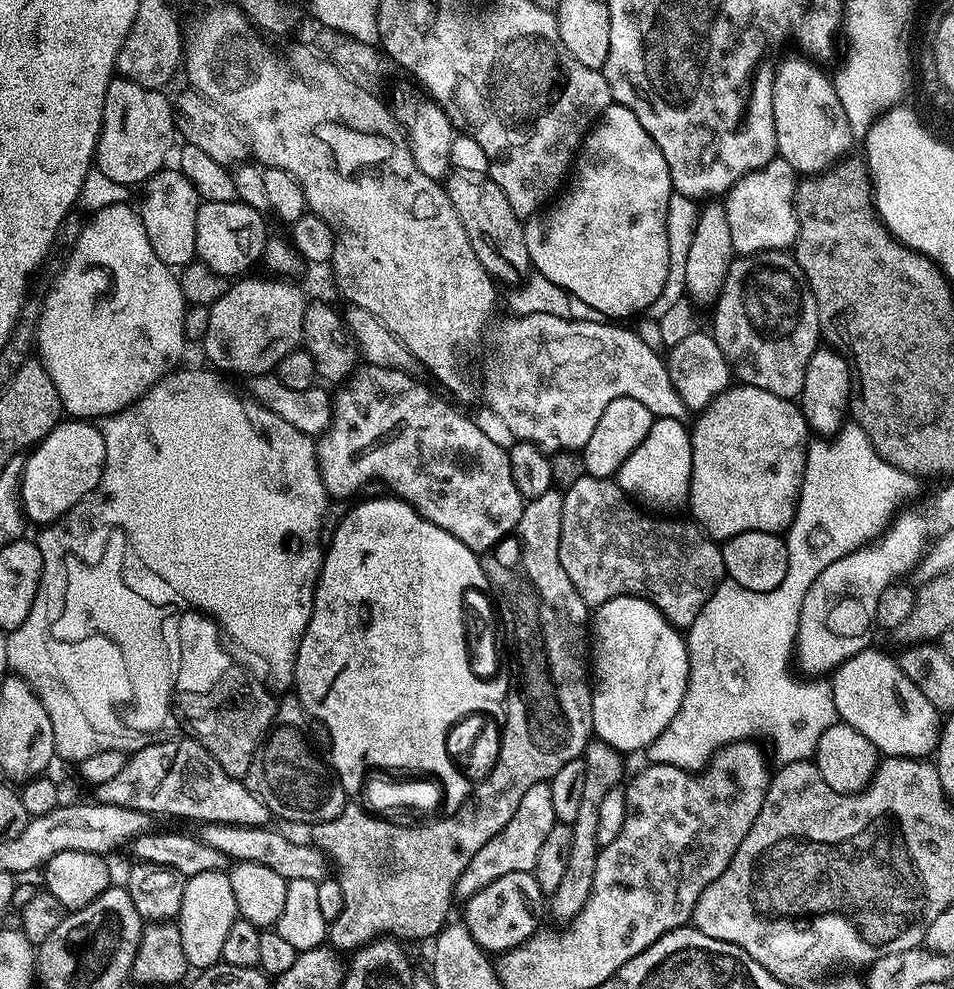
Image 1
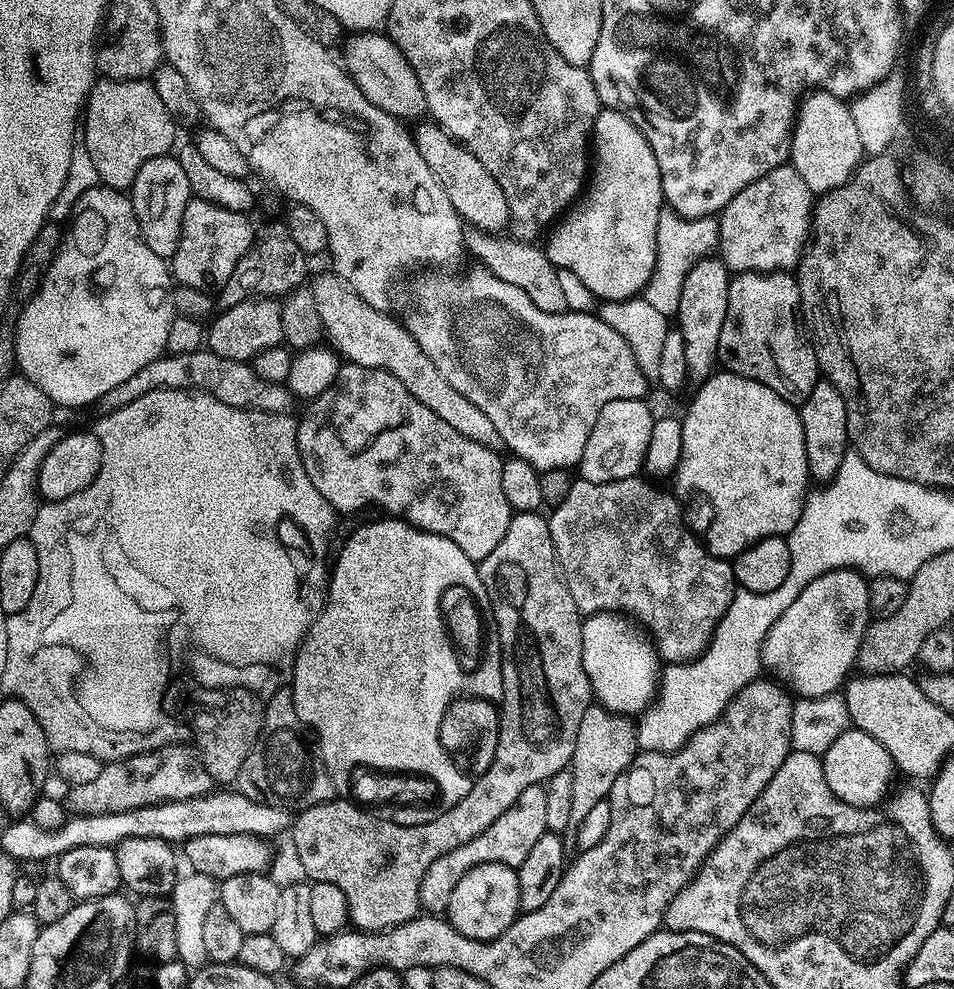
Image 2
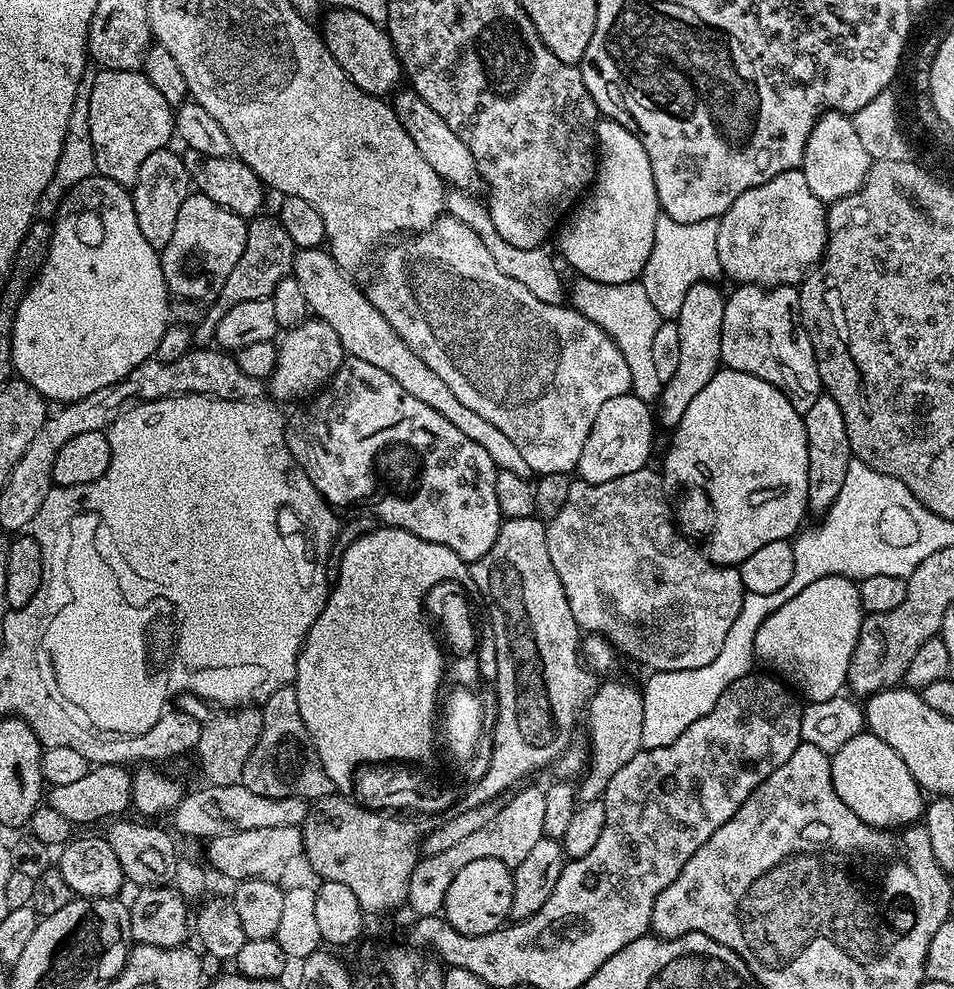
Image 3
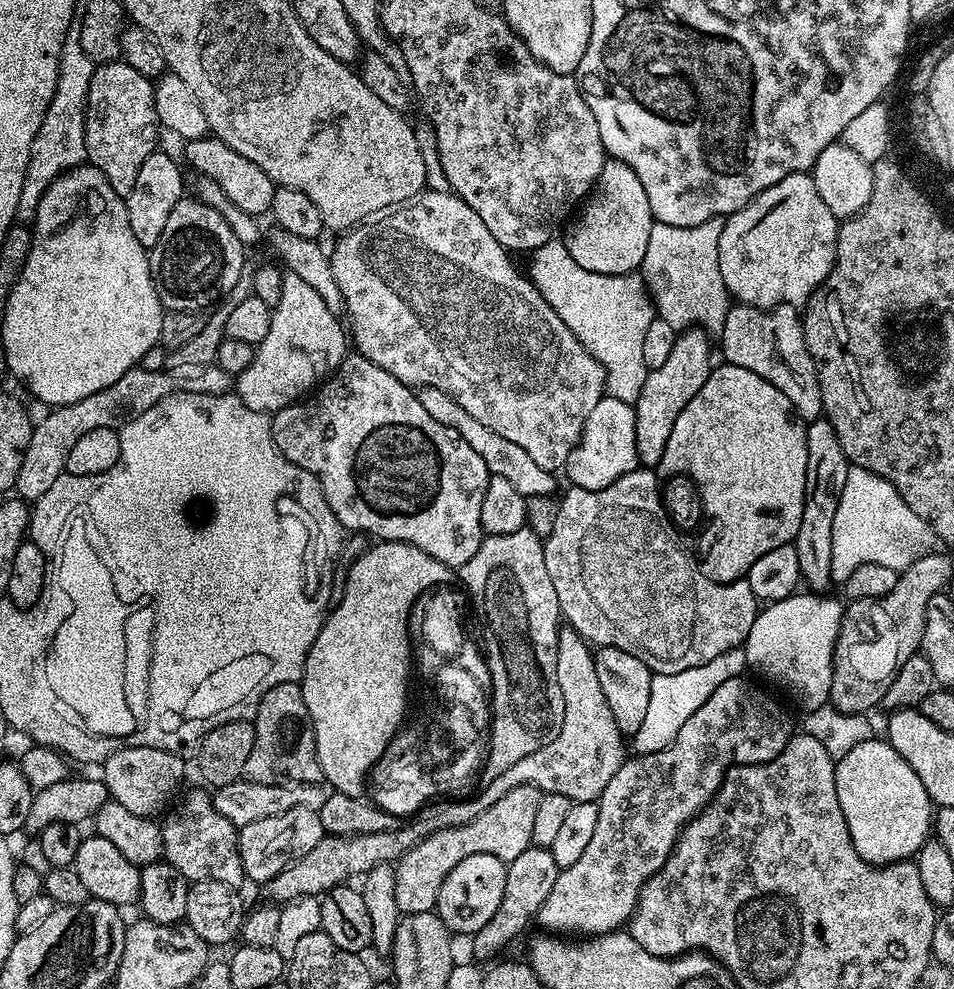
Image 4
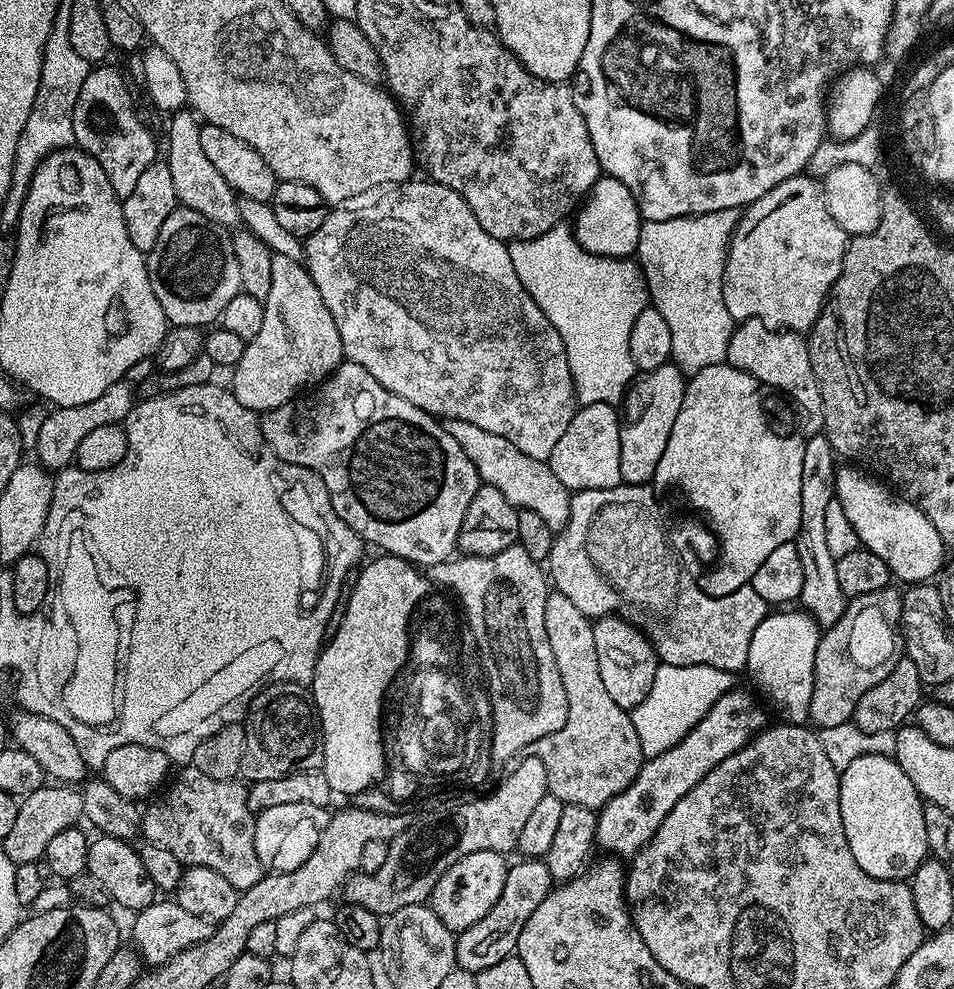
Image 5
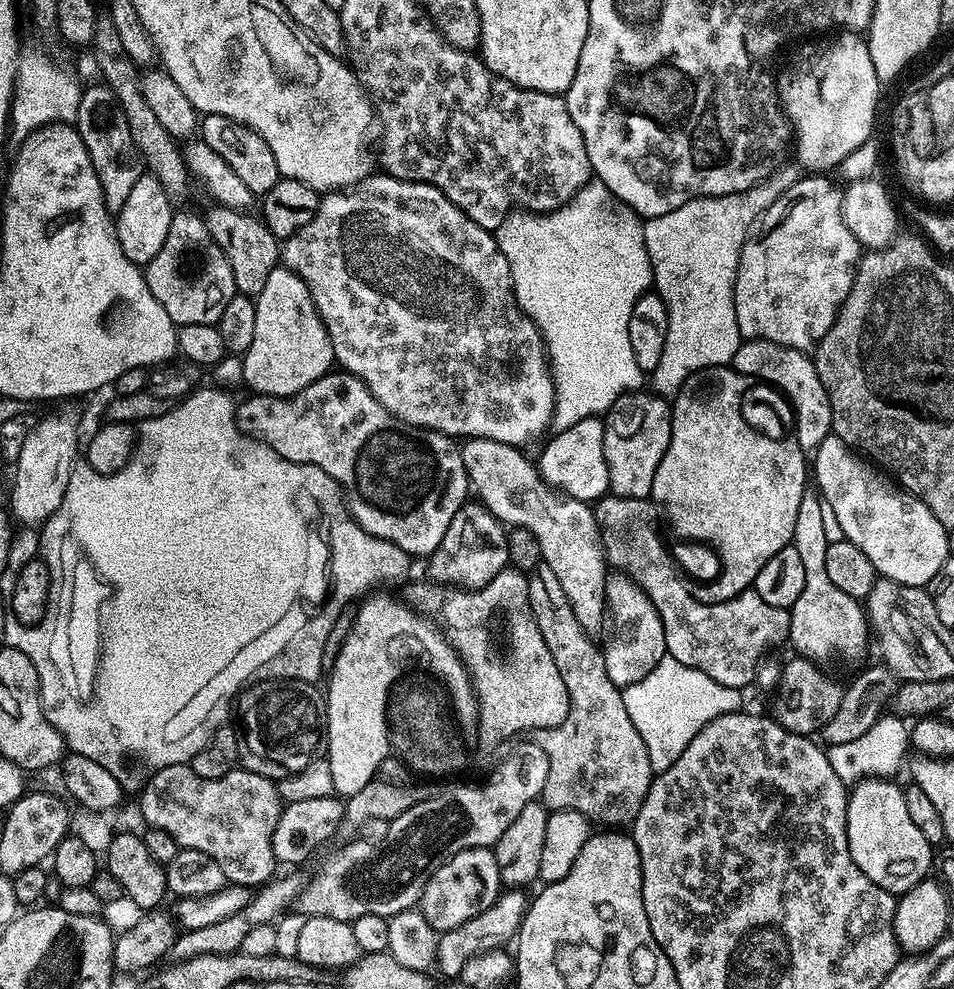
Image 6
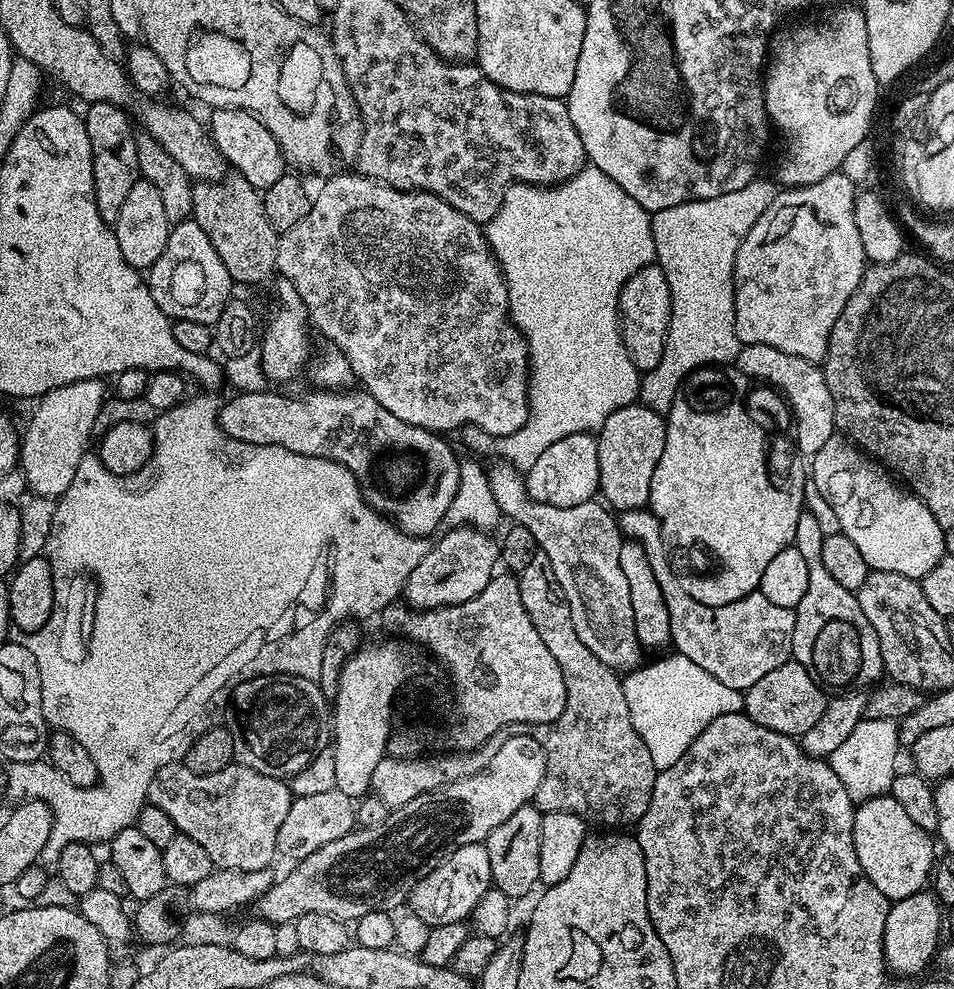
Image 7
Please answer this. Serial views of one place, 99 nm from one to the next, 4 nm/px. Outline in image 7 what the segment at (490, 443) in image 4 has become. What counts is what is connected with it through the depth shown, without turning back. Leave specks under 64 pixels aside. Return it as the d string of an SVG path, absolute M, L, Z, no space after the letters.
M496 462L486 473L490 490L494 490L494 502L498 502L501 513L507 519L509 516L509 521L526 526L526 530L534 534L537 549L550 558L554 578L558 586L562 586L562 594L570 606L570 618L574 622L574 630L578 630L578 638L582 638L582 646L586 646L586 650L590 650L590 654L608 668L635 669L641 660L635 652L638 637L630 602L630 586L620 565L622 533L617 517L595 499L569 508L535 503L524 489L524 476L511 464Z

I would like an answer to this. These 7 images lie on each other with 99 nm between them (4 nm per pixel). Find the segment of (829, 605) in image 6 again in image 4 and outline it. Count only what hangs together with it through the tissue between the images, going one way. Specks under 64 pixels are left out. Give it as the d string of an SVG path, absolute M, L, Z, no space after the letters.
M826 418L811 421L805 427L806 434L806 494L802 510L802 526L798 526L798 534L794 547L798 554L798 566L805 585L809 584L811 591L823 593L828 583L833 583L832 575L832 539L834 538L834 514L838 510L838 498L842 498L842 486L846 486L846 474L850 467L846 454L838 442L838 434L834 434L834 426Z

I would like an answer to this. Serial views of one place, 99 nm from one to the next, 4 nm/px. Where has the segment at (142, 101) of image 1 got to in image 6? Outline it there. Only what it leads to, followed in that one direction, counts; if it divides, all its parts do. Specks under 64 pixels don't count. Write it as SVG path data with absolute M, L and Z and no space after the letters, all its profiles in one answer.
M97 82L93 88L85 87L80 93L74 127L90 154L90 162L94 162L108 211L120 212L134 182L145 175L146 165L138 146L134 146L134 138L130 138L130 126L126 126L126 114L122 114L114 90L103 82Z

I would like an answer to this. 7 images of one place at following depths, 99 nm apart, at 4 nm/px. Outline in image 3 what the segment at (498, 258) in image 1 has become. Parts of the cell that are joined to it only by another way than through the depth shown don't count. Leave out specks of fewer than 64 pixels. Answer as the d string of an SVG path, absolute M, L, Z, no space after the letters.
M401 87L391 97L390 103L396 109L398 122L402 122L402 130L406 130L414 146L418 146L418 154L430 162L430 170L434 170L445 185L471 194L477 191L476 187L481 187L480 171L474 162L474 154L470 154L470 146L466 146L466 142L462 142L462 138L458 138L450 126L446 126L446 121L435 110L430 110L429 104L413 88Z

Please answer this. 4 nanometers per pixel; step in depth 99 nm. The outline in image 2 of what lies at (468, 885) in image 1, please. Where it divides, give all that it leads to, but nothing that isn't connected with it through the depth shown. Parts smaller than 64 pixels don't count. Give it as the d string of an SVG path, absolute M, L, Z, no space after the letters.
M544 784L526 786L526 790L518 794L518 802L510 806L510 810L502 814L502 818L488 826L478 838L455 848L450 854L444 854L442 858L438 858L438 862L434 862L434 866L430 866L420 887L420 903L423 909L430 914L447 913L450 894L454 894L458 882L462 882L466 873L476 866L505 864L511 868L519 868L522 862L526 862L526 854L530 854L530 850L538 843L538 838L542 838L542 834L547 831Z

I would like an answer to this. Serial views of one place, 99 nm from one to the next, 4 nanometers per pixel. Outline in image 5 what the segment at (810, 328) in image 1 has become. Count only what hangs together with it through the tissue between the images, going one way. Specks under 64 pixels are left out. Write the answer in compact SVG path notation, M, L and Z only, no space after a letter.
M741 320L733 327L727 363L750 374L761 385L785 392L800 411L799 431L805 437L821 435L824 426L822 394L818 390L818 378L810 366L807 339L799 332L786 332L767 328L761 320Z

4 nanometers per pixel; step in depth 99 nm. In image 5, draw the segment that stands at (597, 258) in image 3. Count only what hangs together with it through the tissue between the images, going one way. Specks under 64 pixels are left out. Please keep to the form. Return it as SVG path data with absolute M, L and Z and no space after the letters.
M601 175L595 186L588 191L575 213L574 231L576 241L595 256L618 256L628 258L638 246L642 217L634 194L618 178Z

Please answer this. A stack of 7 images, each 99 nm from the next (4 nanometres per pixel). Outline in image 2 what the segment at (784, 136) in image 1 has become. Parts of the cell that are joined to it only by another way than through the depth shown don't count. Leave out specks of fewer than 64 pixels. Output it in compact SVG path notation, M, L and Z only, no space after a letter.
M812 90L799 101L792 126L790 163L798 170L798 174L802 174L802 182L806 182L806 186L813 194L823 194L848 183L865 156L862 142L858 139L858 129L854 127L852 109L841 97L829 92Z

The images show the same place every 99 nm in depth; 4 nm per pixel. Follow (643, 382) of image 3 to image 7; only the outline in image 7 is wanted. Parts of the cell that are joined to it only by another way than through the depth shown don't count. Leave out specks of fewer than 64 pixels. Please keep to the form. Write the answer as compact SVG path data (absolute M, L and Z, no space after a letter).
M585 166L569 180L555 186L523 182L512 184L505 190L502 206L498 206L498 214L494 214L492 221L483 229L483 234L488 242L488 249L492 251L492 257L500 264L500 272L508 287L508 314L528 344L528 417L524 425L509 436L498 436L493 439L487 432L473 431L468 444L480 452L488 452L493 448L500 455L497 457L503 463L511 464L521 474L527 474L530 466L538 462L542 450L546 450L546 446L554 446L558 438L566 438L570 434L579 432L595 433L606 422L606 418L614 414L614 410L627 404L637 403L642 374L636 369L634 362L630 362L630 354L626 354L626 346L620 336L620 291L627 280L634 274L638 274L638 270L642 270L656 259L656 247L652 241L652 218L646 209L638 206L638 202L634 202L634 198L630 198L630 194L626 194L626 190L622 190L622 186L618 186L618 182L602 174L602 170Z

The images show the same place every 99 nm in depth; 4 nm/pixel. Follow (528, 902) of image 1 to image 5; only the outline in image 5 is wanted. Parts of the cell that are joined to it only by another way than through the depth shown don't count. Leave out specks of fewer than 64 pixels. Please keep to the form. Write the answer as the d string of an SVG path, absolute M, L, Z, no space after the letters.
M498 852L466 854L466 858L454 862L454 866L450 866L450 870L438 878L430 897L430 906L453 933L459 934L465 928L474 926L478 918L486 918L494 902L498 902L510 867L509 861L504 860L507 859Z

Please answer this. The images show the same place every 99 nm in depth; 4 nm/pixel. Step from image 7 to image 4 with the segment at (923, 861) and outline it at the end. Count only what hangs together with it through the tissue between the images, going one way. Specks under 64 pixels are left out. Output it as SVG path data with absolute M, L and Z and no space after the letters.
M873 738L858 742L858 746L850 750L850 754L836 761L836 789L838 806L842 806L854 850L858 850L867 864L899 864L901 860L915 857L924 841L929 839L930 829L934 824L932 800L926 794L926 786L922 786L922 778L918 778L918 774L910 770L910 762L906 762L906 758L902 758L902 754L898 754L898 750L894 750L887 739Z

